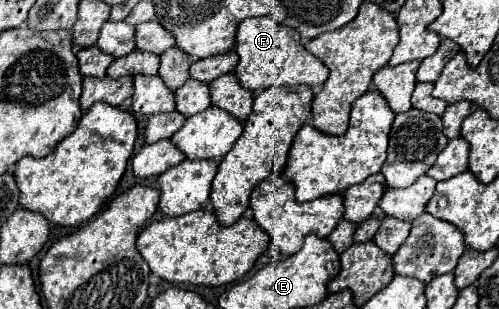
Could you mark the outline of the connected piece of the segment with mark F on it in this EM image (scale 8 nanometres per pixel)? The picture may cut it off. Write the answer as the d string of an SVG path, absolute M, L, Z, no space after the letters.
M270 17L244 19L236 33L236 53L240 63L234 73L246 89L266 89L272 85L308 85L318 87L328 79L328 67L302 45L300 33L292 27L278 25Z

